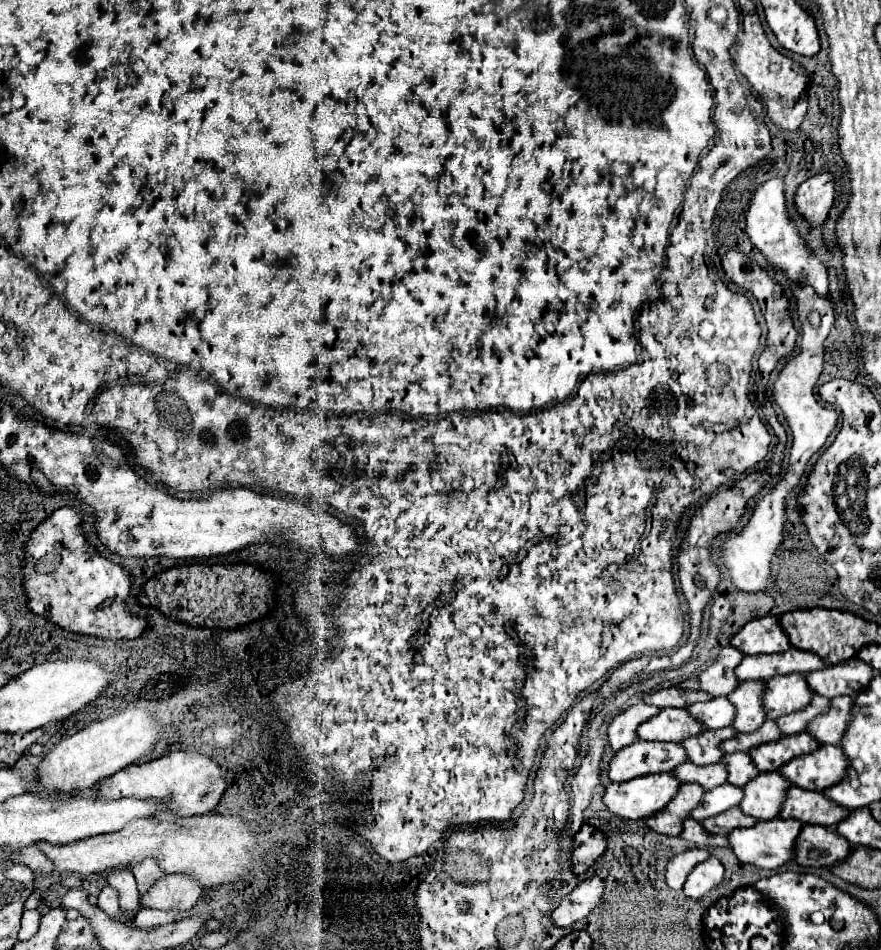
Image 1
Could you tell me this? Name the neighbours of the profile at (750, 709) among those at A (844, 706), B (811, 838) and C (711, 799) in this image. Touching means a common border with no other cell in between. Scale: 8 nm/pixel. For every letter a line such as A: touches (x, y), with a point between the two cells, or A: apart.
A: apart
B: apart
C: apart

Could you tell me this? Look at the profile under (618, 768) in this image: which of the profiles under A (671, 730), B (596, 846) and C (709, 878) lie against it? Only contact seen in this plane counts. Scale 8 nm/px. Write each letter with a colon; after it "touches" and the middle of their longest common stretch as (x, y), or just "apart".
A: touches (660, 741)
B: apart
C: apart

